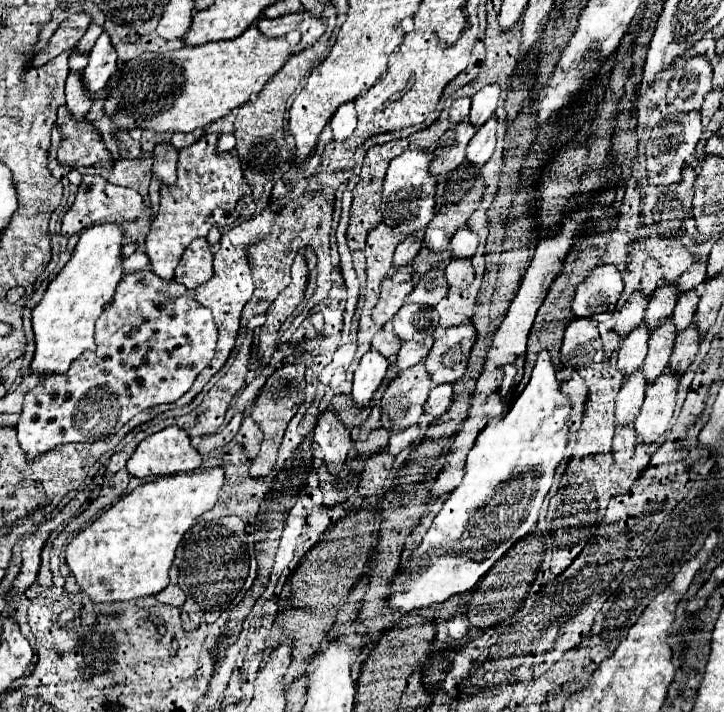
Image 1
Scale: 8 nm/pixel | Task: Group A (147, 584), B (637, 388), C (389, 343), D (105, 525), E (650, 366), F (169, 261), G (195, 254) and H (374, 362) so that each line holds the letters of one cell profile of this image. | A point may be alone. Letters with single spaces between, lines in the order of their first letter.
A D
B
C
E
F
G
H

